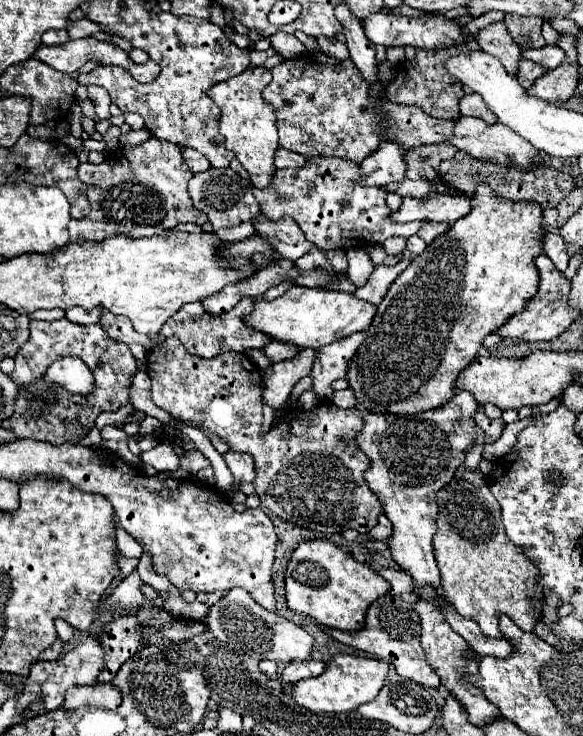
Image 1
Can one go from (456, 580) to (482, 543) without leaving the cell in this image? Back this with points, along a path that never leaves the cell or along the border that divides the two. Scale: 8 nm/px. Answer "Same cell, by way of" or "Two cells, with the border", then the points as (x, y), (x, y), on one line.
Same cell, by way of (473, 564)

